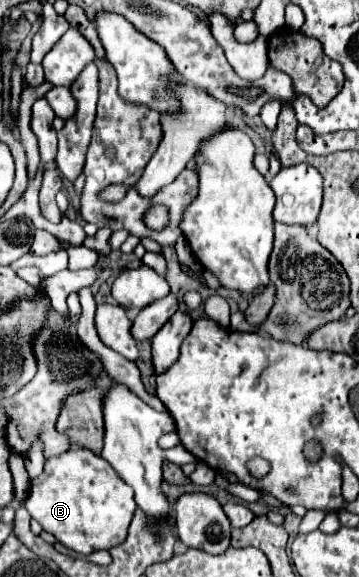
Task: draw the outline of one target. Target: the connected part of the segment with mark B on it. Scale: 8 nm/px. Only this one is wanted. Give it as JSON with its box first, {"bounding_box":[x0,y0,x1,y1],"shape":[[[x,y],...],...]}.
{"bounding_box":[22,447,136,555],"shape":[[[84,447],[46,459],[42,475],[30,481],[30,493],[22,505],[44,531],[80,555],[120,545],[128,537],[128,527],[136,511],[132,487],[100,455]]]}

